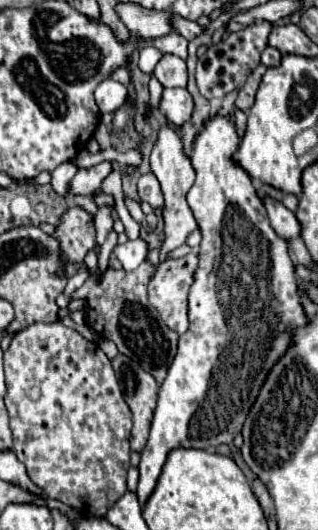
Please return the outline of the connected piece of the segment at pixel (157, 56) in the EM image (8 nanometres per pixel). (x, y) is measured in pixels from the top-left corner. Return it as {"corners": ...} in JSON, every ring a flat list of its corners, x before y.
{"corners":[[153,46,141,48,141,56,139,56,139,68,141,68,141,72,151,74,153,68,155,68,155,64,161,60,161,56,163,54,157,48,153,48]]}

